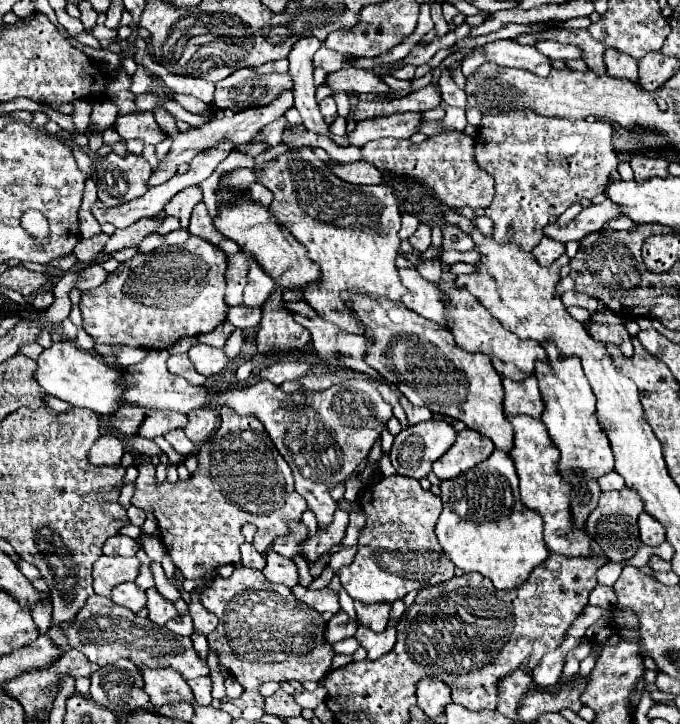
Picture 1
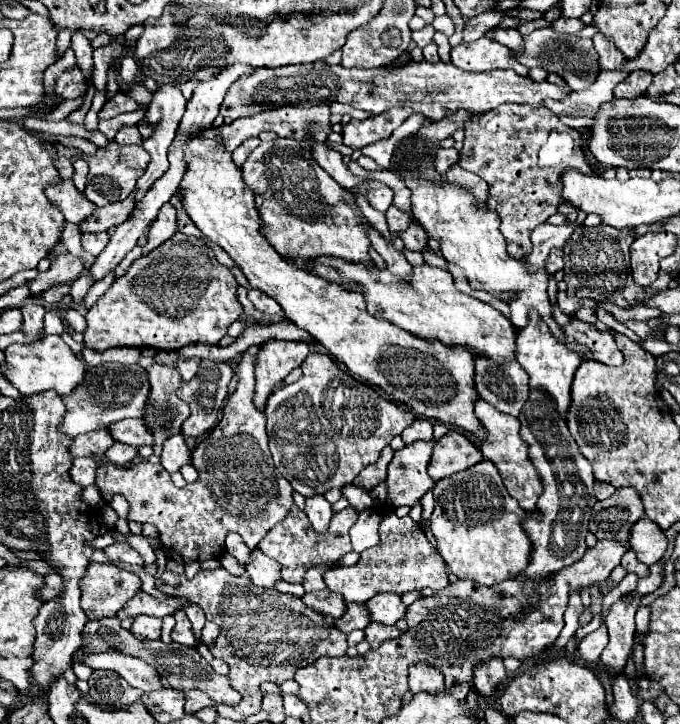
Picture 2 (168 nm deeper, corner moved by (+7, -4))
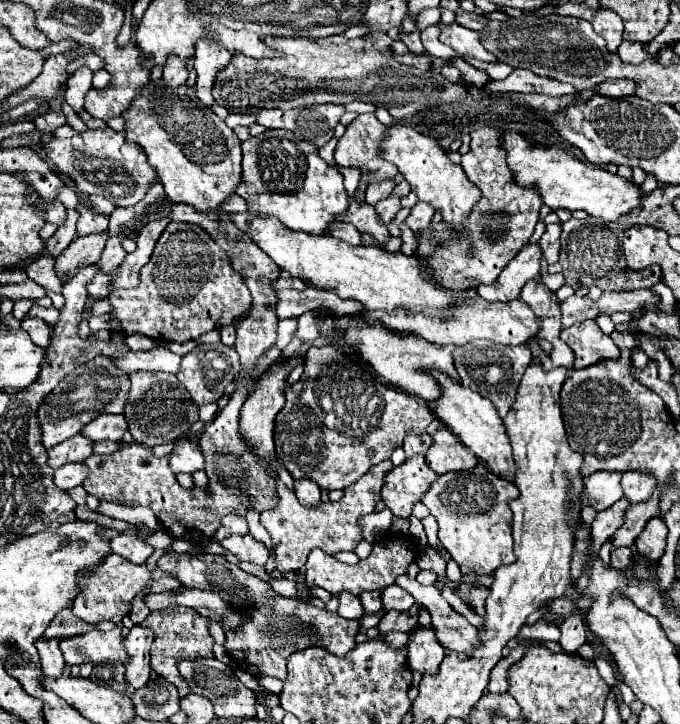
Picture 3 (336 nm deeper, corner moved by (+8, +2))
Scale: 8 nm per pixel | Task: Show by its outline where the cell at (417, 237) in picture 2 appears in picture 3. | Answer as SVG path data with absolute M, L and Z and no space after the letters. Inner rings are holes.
M418 202L418 204L412 208L410 216L406 218L406 224L408 224L414 232L416 232L416 230L422 230L422 228L426 228L426 226L430 224L434 212L436 212L436 210L432 210L432 206L428 206L426 202Z

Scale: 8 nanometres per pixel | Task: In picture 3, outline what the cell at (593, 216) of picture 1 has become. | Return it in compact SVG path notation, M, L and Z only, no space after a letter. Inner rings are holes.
M526 244L520 250L520 254L516 254L516 258L512 262L508 262L508 266L502 270L500 278L494 284L478 286L478 294L488 302L512 302L512 300L516 300L520 296L522 286L540 274L540 258L542 258L540 246L538 244Z

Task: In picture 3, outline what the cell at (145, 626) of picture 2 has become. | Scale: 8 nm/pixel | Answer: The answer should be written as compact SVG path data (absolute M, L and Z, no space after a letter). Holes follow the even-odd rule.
M134 626L130 630L130 634L124 640L124 646L128 650L128 662L126 672L124 672L124 680L128 684L128 690L124 692L128 698L132 698L132 694L144 686L150 680L150 646L152 646L152 630L146 630L144 626Z

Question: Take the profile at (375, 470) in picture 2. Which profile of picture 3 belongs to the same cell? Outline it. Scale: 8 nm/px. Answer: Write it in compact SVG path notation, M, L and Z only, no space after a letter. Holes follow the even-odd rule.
M386 460L382 464L372 466L358 482L348 486L344 490L344 496L338 502L322 502L322 506L312 506L306 508L298 502L294 492L286 488L282 482L276 486L278 494L278 504L272 510L266 510L260 514L262 526L270 532L272 542L274 542L274 552L276 552L276 568L280 572L298 572L310 554L312 548L320 548L326 554L336 554L336 552L350 552L356 548L356 544L362 540L362 528L360 528L360 518L374 512L374 506L380 500L380 488L384 482L384 476L392 470L392 462Z

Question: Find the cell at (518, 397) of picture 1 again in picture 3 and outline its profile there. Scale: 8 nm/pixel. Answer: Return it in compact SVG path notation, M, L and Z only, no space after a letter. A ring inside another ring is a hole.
M472 340L464 346L458 346L454 350L452 358L454 358L454 366L458 370L460 382L464 386L476 390L484 398L488 398L496 406L498 416L504 418L504 414L508 414L508 410L514 404L520 376L532 362L532 352L528 350L526 344L524 346L504 346L504 344L496 344L490 340Z

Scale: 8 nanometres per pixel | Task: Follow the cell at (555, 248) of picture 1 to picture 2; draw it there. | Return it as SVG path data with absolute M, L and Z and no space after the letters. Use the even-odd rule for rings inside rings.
M553 248L551 252L549 252L547 260L545 260L545 270L547 270L549 274L555 274L555 272L561 270L561 268L563 268L563 250Z

